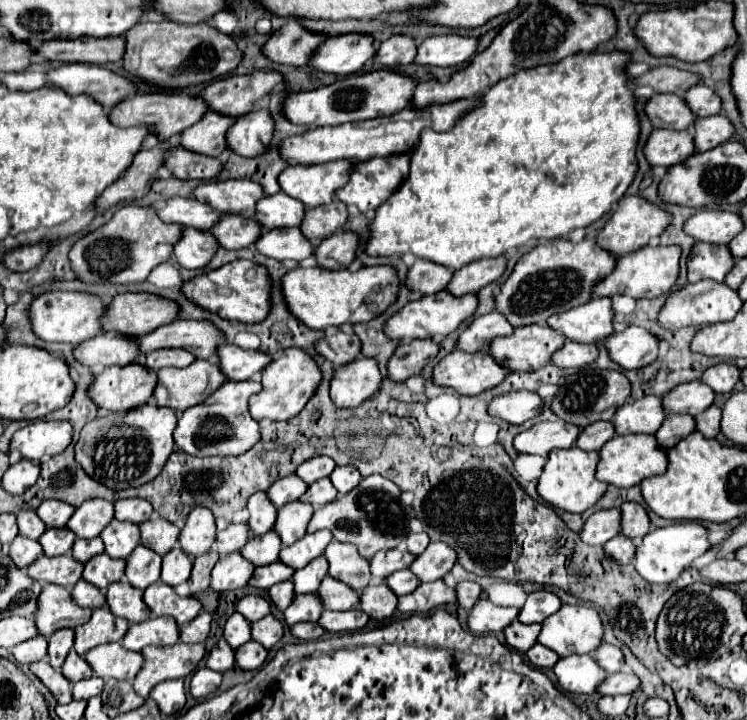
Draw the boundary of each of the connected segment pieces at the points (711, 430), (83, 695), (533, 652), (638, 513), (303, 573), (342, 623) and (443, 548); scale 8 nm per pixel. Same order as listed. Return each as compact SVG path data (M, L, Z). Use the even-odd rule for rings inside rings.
M712 405L710 409L706 409L696 417L696 429L704 437L716 437L720 433L720 421L722 421L722 409Z
M100 677L76 681L74 683L74 699L90 699L94 695L100 695L102 687L104 687L104 679L100 679Z
M536 643L526 655L528 655L528 659L530 659L530 663L534 667L554 667L556 661L560 659L552 649L548 649L548 647L540 645L540 643Z
M624 503L622 507L622 533L630 539L644 537L650 531L650 517L640 503Z
M324 555L312 559L304 569L294 571L294 575L292 575L296 595L300 595L300 593L316 593L316 589L320 587L320 581L326 575L328 575L328 563L324 561Z
M352 609L352 611L324 611L320 617L320 625L330 631L330 633L350 633L350 631L360 631L368 623L368 615L364 615L362 609Z
M430 543L422 555L410 565L410 571L420 577L420 581L442 579L456 563L456 551L444 543Z

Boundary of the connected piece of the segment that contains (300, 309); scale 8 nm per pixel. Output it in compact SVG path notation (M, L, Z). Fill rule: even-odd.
M378 265L378 267L362 267L358 271L332 271L320 267L308 269L292 269L282 277L282 291L286 303L294 317L298 317L310 329L326 329L330 325L342 323L364 323L388 309L398 299L400 279L394 267Z

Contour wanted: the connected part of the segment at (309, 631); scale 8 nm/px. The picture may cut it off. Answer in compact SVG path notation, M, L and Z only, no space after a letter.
M300 623L300 625L292 625L292 635L302 639L302 641L314 641L320 639L326 631L320 629L318 623Z

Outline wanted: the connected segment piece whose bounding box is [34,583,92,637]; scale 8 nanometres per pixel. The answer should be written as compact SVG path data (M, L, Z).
M44 585L38 597L38 613L34 617L40 635L48 637L52 631L62 627L78 627L88 621L92 615L90 609L84 609L72 601L72 595L62 585Z

